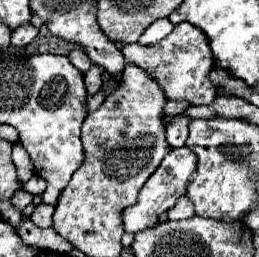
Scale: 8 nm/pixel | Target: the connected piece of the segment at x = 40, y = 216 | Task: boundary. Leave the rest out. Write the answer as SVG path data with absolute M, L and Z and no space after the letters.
M45 203L37 205L37 209L35 209L33 215L31 215L31 221L33 221L35 225L39 225L39 227L51 227L53 209L55 209L53 205L45 205Z

